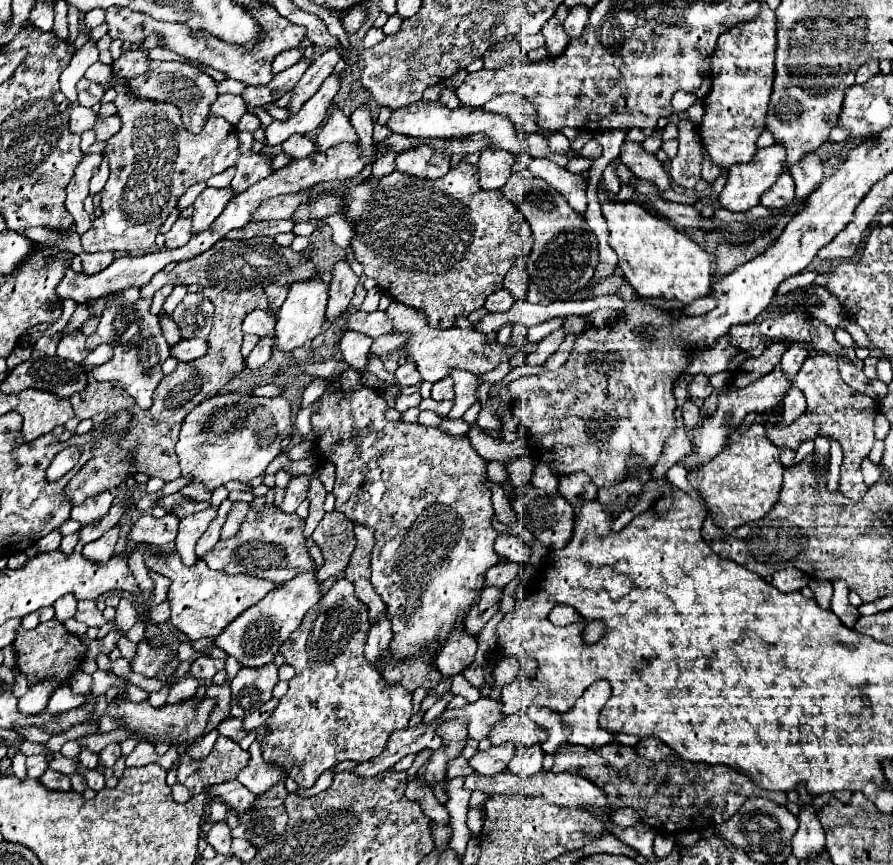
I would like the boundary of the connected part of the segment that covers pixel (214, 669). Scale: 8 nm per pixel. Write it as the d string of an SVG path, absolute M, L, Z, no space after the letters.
M205 654L199 656L191 666L191 674L195 678L213 678L219 670L223 670L223 660L213 660Z

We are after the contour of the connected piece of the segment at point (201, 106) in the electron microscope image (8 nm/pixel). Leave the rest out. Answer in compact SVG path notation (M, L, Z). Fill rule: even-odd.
M151 60L147 74L141 74L139 78L125 78L127 86L131 86L131 94L135 98L151 98L153 102L171 102L181 110L183 124L191 132L199 132L209 116L209 106L217 98L217 82L205 74L199 66L191 66L187 62L157 62Z

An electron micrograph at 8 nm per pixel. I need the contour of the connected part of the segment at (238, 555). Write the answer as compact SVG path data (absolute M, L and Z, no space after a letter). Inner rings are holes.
M263 504L259 508L251 508L239 532L229 540L219 540L203 556L203 560L211 570L223 570L227 574L245 572L249 576L265 578L275 584L285 584L297 574L307 572L315 566L315 560L303 536L303 528L305 520L301 520L297 514L283 514L277 506Z

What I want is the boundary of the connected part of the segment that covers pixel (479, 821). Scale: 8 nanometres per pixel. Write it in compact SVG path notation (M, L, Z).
M469 808L467 810L467 826L477 836L481 832L481 826L483 826L483 812L479 812L475 808Z

